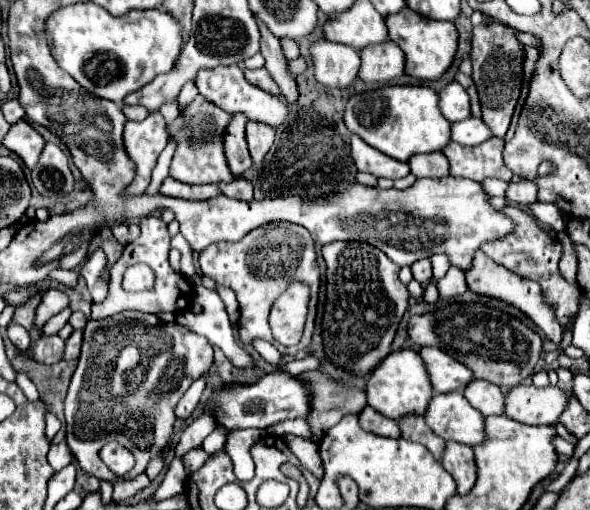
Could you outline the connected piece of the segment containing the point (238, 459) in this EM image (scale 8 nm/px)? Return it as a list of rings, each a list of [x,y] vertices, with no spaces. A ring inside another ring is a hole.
[[[243,429],[243,431],[231,431],[227,435],[227,455],[233,461],[235,467],[235,475],[241,481],[247,481],[255,475],[255,467],[253,467],[253,459],[249,455],[249,447],[253,443],[257,443],[261,437],[265,435],[263,429]]]

